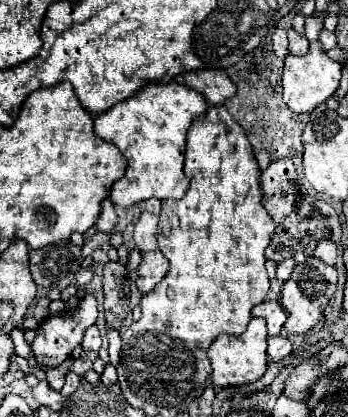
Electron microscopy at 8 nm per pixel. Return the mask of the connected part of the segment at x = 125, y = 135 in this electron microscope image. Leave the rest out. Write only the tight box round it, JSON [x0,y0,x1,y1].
[95,84,207,208]

